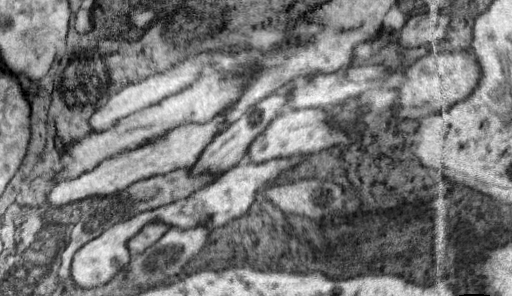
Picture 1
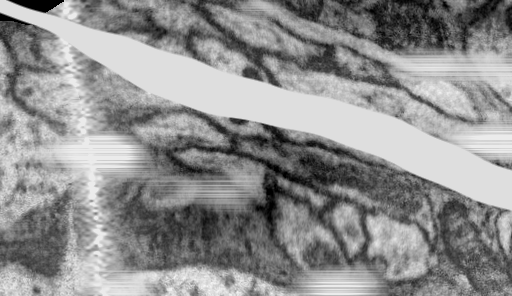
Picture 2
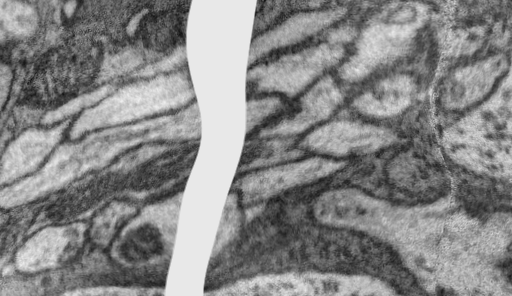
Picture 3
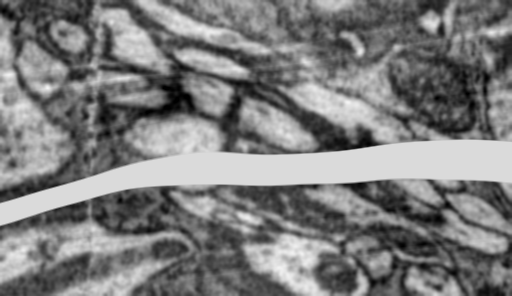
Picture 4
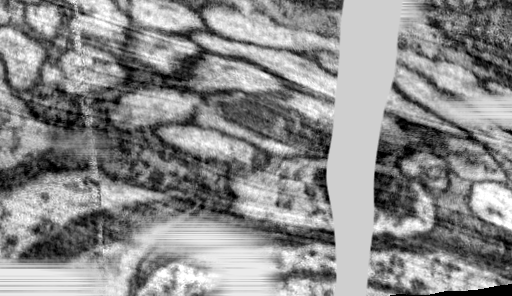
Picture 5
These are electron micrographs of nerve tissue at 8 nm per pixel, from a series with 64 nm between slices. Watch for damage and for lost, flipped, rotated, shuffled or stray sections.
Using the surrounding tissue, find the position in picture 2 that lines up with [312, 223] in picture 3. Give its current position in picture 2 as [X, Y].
[188, 212]

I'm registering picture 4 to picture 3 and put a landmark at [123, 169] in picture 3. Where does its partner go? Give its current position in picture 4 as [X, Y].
[368, 221]

